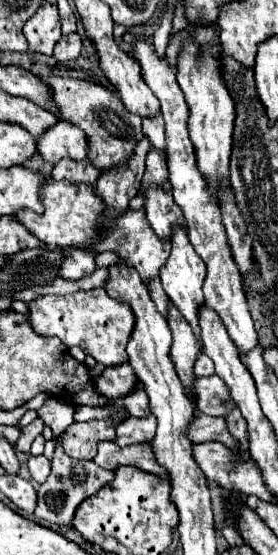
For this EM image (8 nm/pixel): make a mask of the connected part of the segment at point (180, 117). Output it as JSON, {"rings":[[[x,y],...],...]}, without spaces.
{"rings":[[[137,38],[133,42],[133,58],[141,64],[143,80],[147,82],[147,86],[153,90],[153,94],[161,102],[161,112],[163,112],[163,120],[165,120],[165,134],[167,134],[167,168],[169,168],[169,180],[173,184],[171,194],[185,214],[185,220],[189,224],[189,240],[191,240],[195,252],[207,264],[207,278],[203,284],[205,306],[209,310],[217,312],[217,316],[221,318],[221,322],[227,328],[229,338],[235,342],[239,352],[245,356],[245,352],[253,350],[259,344],[259,338],[257,338],[257,332],[253,328],[253,318],[251,318],[249,308],[247,308],[247,298],[245,298],[243,284],[241,284],[241,274],[239,274],[239,270],[231,258],[231,250],[227,246],[227,236],[225,236],[225,228],[221,222],[219,206],[209,196],[207,182],[205,182],[203,174],[197,170],[195,150],[193,150],[193,144],[189,140],[189,134],[187,134],[189,110],[187,110],[187,104],[183,98],[183,92],[175,80],[177,68],[169,66],[165,56],[157,56],[155,44],[151,38]]]}

